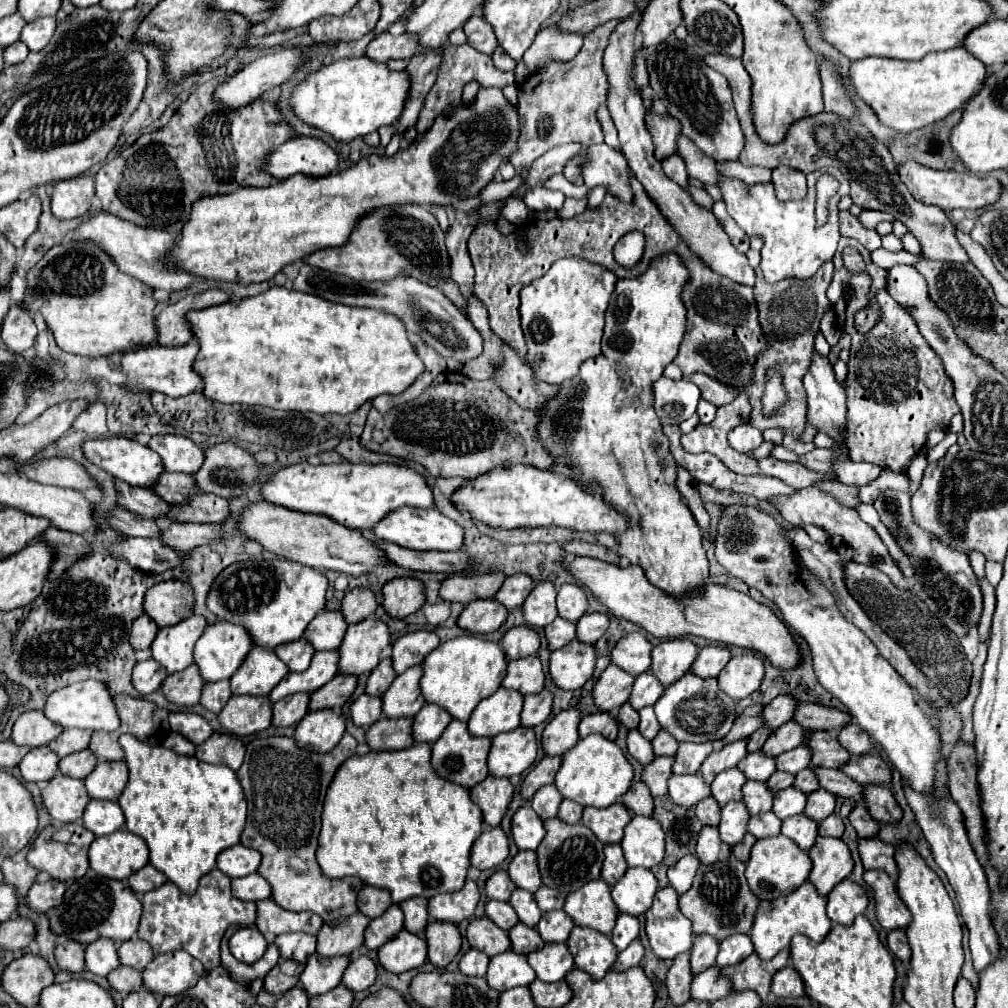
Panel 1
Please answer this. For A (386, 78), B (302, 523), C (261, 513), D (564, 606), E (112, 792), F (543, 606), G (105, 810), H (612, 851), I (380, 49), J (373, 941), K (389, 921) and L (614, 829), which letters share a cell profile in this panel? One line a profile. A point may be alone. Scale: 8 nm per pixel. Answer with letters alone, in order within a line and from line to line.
A
B C
D
E
F
G
H
I
J K
L

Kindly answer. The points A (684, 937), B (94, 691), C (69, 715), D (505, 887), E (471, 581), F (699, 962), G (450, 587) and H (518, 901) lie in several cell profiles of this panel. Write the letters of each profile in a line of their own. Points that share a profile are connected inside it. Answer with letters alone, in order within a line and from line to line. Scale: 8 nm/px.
A
B C
D
E G
F
H

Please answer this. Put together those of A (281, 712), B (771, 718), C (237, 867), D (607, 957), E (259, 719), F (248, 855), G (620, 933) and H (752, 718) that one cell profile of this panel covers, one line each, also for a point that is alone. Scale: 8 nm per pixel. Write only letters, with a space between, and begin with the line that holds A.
A
B
C F
D
E
G
H

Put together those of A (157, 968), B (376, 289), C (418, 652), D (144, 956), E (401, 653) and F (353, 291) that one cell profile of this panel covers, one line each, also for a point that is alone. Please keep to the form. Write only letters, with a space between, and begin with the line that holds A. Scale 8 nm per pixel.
A
B F
C E
D

